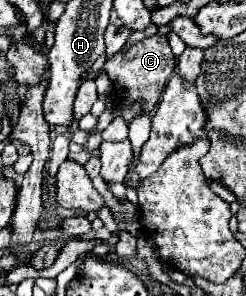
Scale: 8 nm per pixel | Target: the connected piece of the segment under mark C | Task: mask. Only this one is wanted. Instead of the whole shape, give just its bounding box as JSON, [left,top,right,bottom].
[101,35,175,111]

